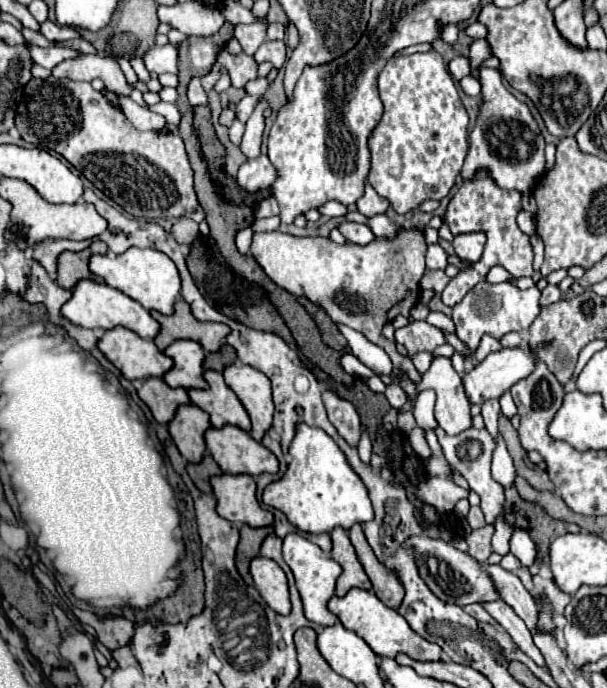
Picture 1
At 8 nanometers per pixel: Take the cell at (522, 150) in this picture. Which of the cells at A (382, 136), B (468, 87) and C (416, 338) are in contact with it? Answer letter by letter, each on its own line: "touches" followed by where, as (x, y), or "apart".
A: touches (465, 156)
B: touches (480, 88)
C: apart

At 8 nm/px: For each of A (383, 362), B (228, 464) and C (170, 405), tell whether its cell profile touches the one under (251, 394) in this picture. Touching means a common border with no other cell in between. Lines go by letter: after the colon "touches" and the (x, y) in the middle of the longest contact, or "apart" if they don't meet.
A: apart
B: touches (254, 438)
C: apart

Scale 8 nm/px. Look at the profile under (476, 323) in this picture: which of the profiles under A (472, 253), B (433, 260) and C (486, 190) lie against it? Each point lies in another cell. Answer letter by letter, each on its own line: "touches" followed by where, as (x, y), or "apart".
A: apart
B: apart
C: touches (467, 292)

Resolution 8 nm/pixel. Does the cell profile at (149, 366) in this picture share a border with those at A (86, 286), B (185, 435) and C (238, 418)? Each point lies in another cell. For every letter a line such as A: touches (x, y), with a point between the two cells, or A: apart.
A: touches (130, 330)
B: apart
C: apart

